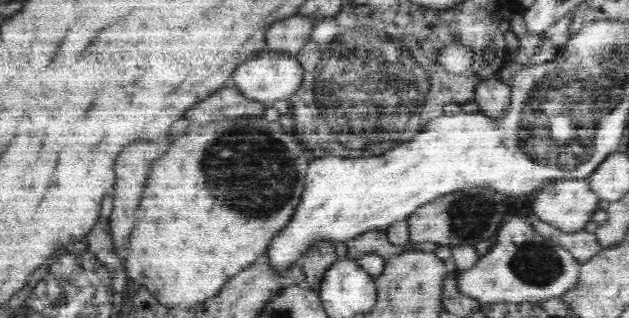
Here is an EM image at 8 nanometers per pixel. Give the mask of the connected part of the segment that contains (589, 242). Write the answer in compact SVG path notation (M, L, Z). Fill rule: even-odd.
M536 217L531 219L532 227L545 238L555 241L555 244L564 246L571 251L573 256L581 263L593 258L600 250L600 243L597 242L596 235L584 230L574 232L562 232L558 228L539 220Z

